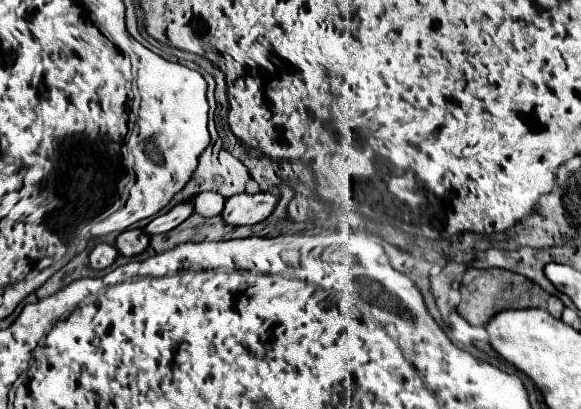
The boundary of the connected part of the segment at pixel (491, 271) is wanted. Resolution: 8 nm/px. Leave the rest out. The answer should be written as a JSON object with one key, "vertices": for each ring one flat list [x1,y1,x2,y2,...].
{"vertices":[[469,266,465,276,463,276,463,284,461,284,461,302,457,306,457,312,473,326,483,326,489,322,491,316,495,316,499,310,509,310,509,308,545,308,549,310,555,318,561,318,563,312,563,302,545,292,543,288,539,288,535,282,531,282,529,278,515,274,511,270,503,270,503,268,473,268]]}

